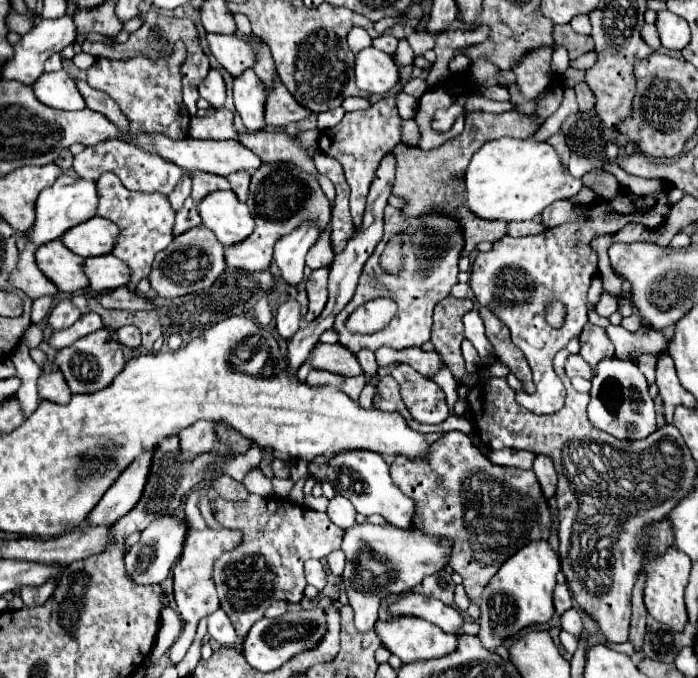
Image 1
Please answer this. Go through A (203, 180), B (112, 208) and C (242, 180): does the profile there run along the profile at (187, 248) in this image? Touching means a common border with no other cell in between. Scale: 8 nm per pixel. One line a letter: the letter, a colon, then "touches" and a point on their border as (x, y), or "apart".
A: apart
B: touches (157, 253)
C: apart

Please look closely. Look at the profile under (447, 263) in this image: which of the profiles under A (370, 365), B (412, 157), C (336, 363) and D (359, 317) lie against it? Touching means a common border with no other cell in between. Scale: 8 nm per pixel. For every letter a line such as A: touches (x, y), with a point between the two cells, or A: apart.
A: touches (364, 348)
B: touches (442, 213)
C: touches (346, 348)
D: touches (363, 304)

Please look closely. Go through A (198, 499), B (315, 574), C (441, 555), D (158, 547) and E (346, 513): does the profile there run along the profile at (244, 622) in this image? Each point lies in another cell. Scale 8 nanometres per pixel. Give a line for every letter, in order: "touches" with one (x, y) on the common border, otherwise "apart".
A: touches (224, 552)
B: touches (304, 570)
C: touches (341, 539)
D: apart
E: touches (332, 522)

